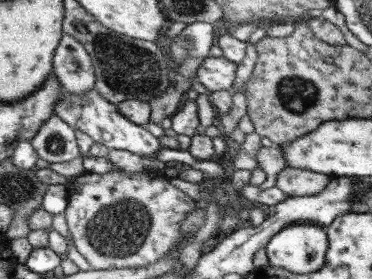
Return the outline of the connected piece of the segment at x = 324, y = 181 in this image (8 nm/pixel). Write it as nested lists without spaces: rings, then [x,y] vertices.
[[[287,165],[277,175],[275,186],[289,196],[313,196],[319,194],[331,180],[332,177],[326,174],[302,168],[291,168]]]

